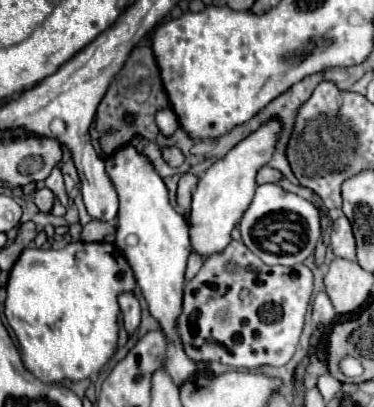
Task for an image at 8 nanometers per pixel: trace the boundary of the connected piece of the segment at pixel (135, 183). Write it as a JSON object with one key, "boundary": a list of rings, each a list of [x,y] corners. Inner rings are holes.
{"boundary":[[[131,144],[121,146],[109,158],[105,158],[107,174],[117,190],[119,196],[119,216],[117,216],[117,232],[115,232],[115,246],[125,254],[135,280],[147,300],[149,312],[153,318],[159,320],[163,332],[167,334],[167,362],[165,370],[181,386],[189,374],[195,374],[195,362],[189,360],[183,352],[183,346],[175,334],[175,320],[181,312],[183,300],[183,274],[187,266],[187,258],[191,254],[189,244],[189,226],[181,214],[169,202],[169,192],[157,170],[153,168],[151,160],[137,152]]]}

